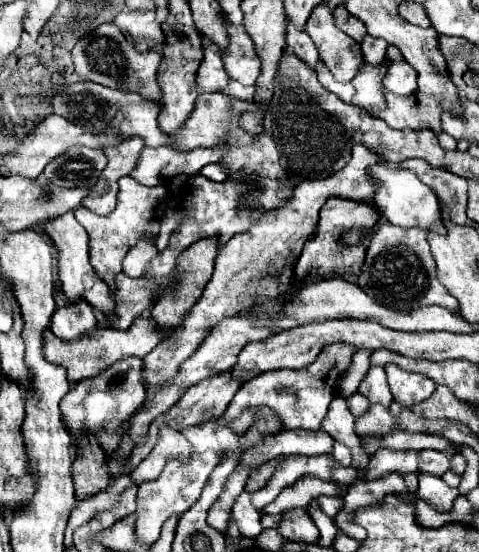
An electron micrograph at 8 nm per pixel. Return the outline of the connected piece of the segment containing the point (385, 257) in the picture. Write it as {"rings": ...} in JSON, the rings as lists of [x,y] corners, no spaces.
{"rings":[[[388,221],[378,225],[374,229],[372,243],[368,245],[366,261],[358,275],[358,285],[368,291],[368,295],[372,295],[378,303],[384,303],[388,307],[408,309],[420,305],[440,305],[448,307],[450,311],[458,311],[456,299],[436,277],[436,265],[430,255],[426,231],[418,227],[406,229]]]}

